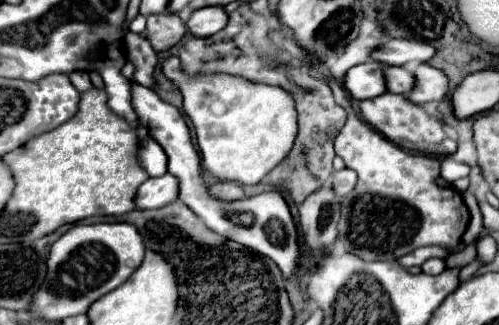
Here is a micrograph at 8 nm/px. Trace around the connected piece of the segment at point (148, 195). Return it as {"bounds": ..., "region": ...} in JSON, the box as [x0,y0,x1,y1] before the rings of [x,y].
{"bounds":[134,174,176,210],"region":[[[164,174],[160,178],[148,178],[144,184],[140,184],[134,204],[136,210],[152,210],[166,206],[172,200],[176,200],[176,178]]]}

